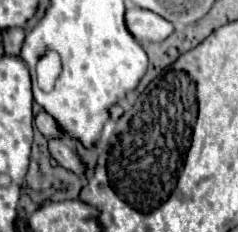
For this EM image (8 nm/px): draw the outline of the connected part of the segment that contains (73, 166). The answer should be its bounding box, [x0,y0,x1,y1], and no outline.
[48,136,84,176]

